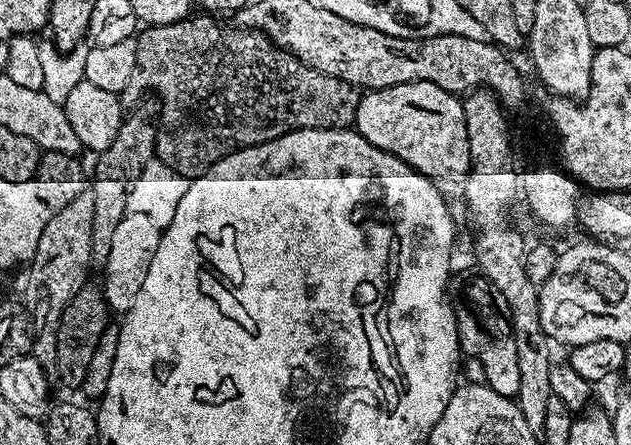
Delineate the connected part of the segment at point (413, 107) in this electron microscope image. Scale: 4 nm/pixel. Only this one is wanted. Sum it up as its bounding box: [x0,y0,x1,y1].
[355,82,469,180]

